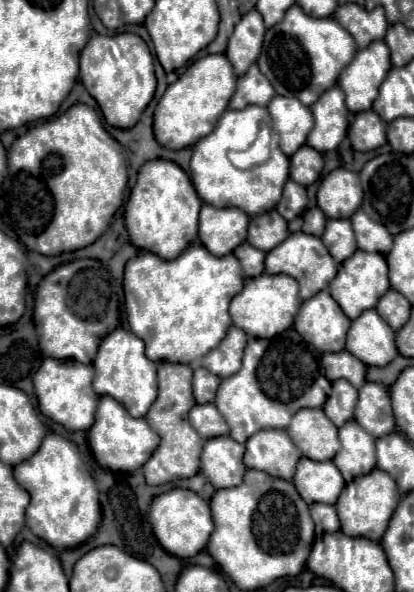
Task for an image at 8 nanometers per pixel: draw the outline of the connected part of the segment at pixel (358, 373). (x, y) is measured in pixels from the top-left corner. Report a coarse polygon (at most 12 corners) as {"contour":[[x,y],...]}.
{"contour":[[348,350],[322,354],[324,376],[344,378],[356,388],[366,382],[364,362]]}

